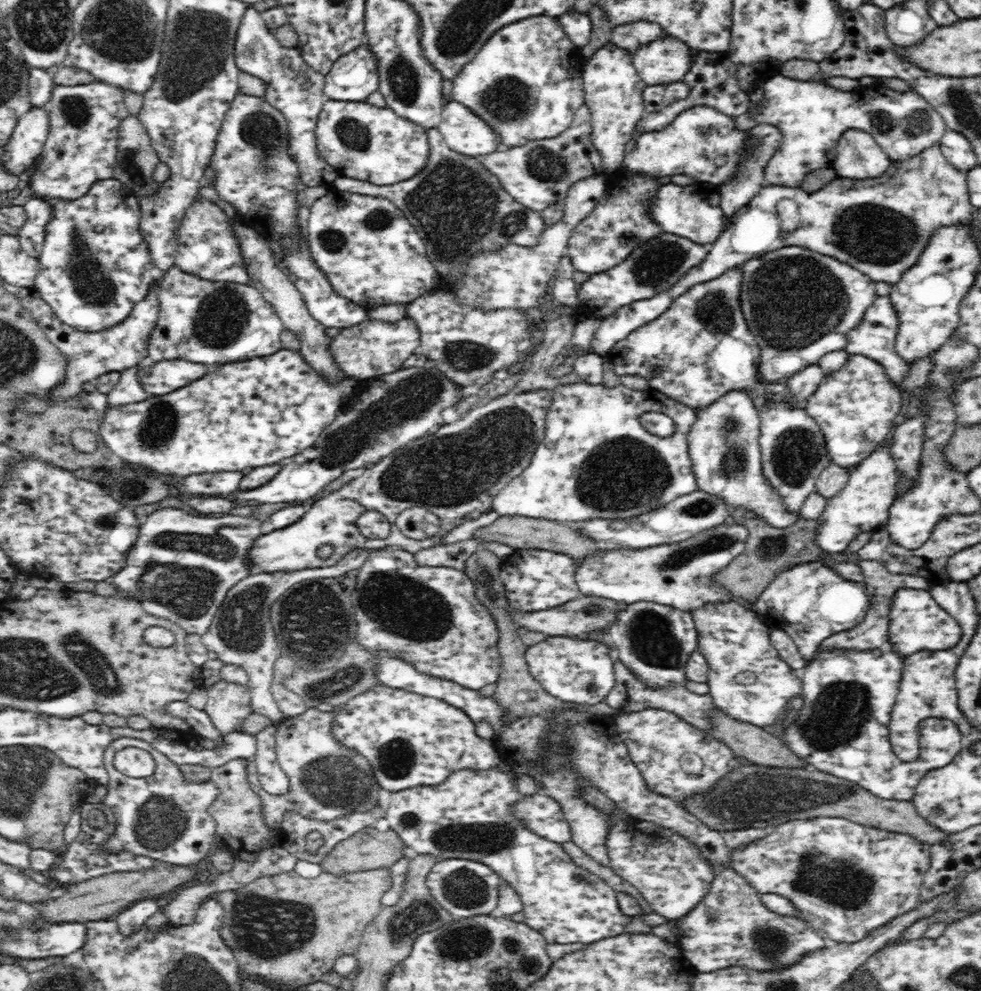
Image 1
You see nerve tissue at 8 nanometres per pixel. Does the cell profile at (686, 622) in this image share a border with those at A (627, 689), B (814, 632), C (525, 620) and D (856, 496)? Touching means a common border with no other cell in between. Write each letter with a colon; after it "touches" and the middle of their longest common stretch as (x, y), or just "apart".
A: touches (640, 677)
B: apart
C: touches (615, 616)
D: apart

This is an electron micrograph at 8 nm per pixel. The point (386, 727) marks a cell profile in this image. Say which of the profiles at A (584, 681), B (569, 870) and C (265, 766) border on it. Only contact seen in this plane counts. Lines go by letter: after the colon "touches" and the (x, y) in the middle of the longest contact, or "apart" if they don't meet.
A: apart
B: touches (447, 777)
C: apart

